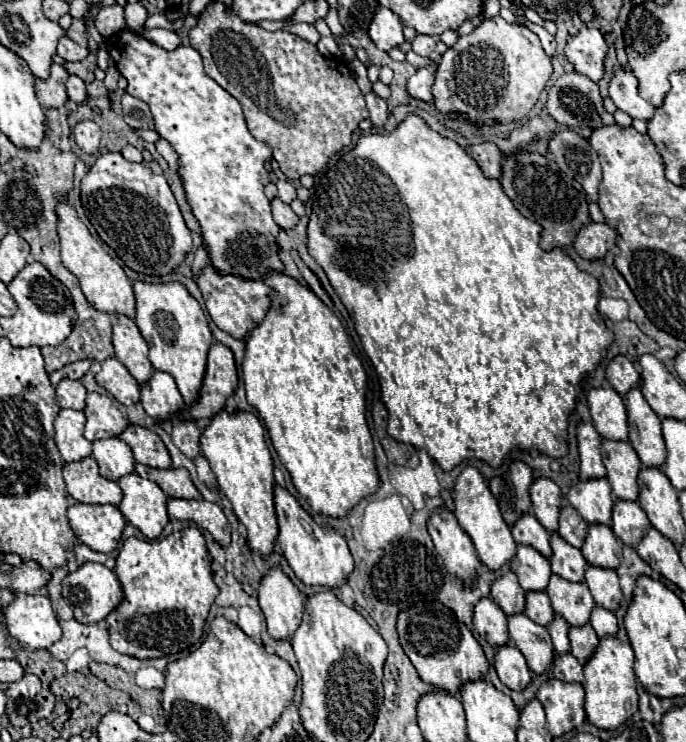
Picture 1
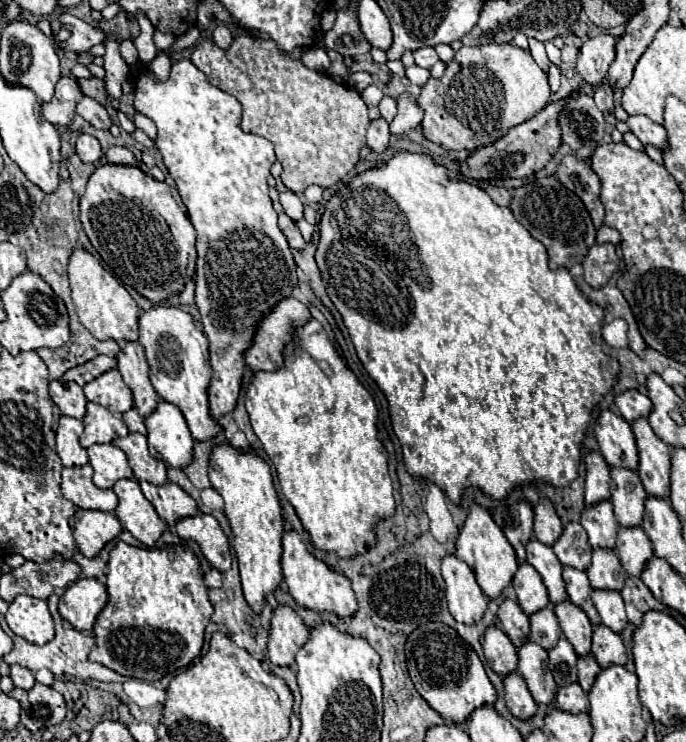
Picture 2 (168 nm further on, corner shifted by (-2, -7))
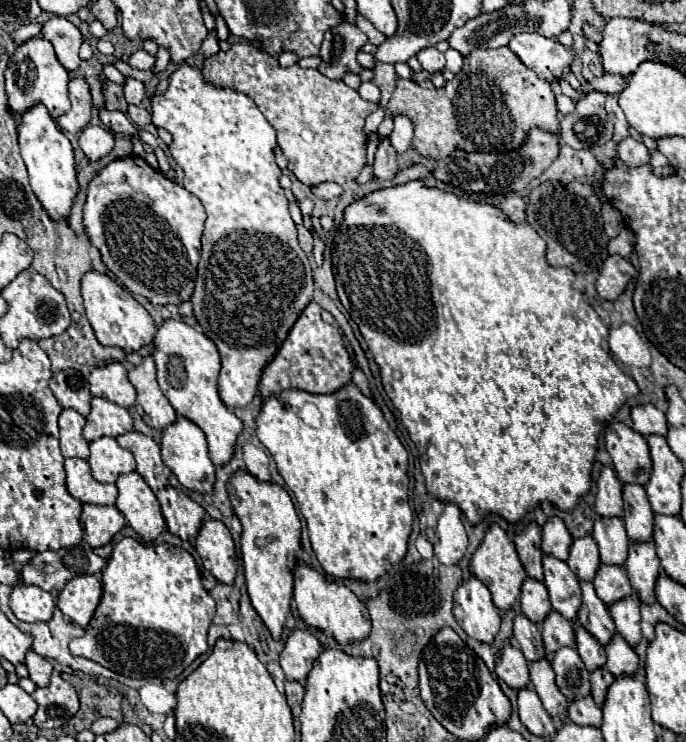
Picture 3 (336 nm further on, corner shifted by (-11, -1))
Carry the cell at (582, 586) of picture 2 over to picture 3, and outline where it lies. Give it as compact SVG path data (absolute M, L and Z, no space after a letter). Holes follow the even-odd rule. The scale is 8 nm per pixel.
M581 581L581 591L583 591L583 603L579 609L579 623L603 645L611 641L615 633L613 619L609 615L609 609L603 601L599 601L595 587L591 581Z

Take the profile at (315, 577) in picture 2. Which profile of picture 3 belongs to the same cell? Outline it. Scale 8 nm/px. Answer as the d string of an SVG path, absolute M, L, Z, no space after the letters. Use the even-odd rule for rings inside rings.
M299 561L295 567L295 593L293 593L297 611L301 619L309 627L321 629L325 635L331 635L339 643L351 643L365 639L371 629L371 617L365 603L343 583L329 581L325 575L309 567L307 563Z

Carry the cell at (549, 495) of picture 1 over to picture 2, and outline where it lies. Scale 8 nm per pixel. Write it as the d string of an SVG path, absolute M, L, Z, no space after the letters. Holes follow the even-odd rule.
M540 499L534 507L534 537L544 545L554 545L562 535L562 521L548 499Z

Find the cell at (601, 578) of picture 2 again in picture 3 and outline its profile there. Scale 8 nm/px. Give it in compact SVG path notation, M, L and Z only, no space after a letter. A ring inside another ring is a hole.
M601 563L599 565L599 571L593 579L593 585L595 585L595 591L599 595L599 599L605 603L605 605L611 605L627 595L631 595L633 587L629 583L629 577L627 577L627 569L623 565L607 565L607 563Z

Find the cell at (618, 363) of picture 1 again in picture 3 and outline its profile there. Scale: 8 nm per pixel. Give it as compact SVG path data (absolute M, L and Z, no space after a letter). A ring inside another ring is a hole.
M653 403L637 405L631 409L631 419L633 419L633 429L641 435L665 435L667 433L667 419L665 413L659 411Z

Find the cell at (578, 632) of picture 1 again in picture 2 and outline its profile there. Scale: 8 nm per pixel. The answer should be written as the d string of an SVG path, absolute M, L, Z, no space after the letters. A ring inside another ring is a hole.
M586 655L586 657L578 659L578 683L586 693L592 689L594 679L598 677L598 671L602 671L602 669L592 655Z

